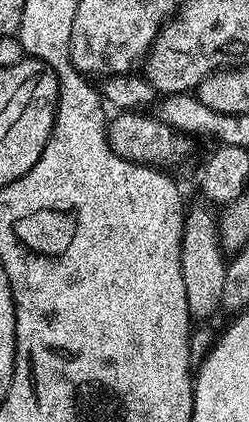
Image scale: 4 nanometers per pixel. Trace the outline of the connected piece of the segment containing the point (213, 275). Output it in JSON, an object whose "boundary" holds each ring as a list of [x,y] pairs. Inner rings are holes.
{"boundary":[[[193,209],[184,214],[181,230],[181,274],[183,291],[187,291],[187,307],[194,318],[209,317],[222,308],[223,283],[227,279],[227,254],[221,248],[214,213]]]}

